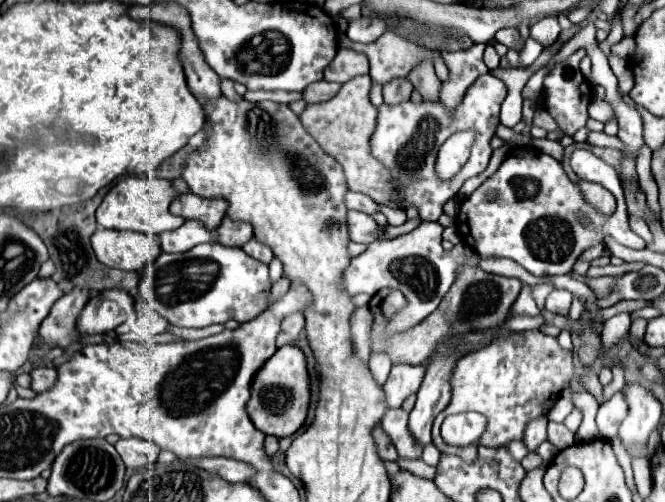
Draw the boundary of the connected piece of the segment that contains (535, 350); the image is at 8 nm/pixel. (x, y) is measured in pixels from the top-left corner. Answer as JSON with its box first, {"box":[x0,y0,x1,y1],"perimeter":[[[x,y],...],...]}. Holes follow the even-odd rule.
{"box":[432,329,574,461],"perimeter":[[[536,329],[532,331],[518,331],[516,335],[508,335],[508,337],[500,337],[494,339],[490,345],[468,353],[466,357],[462,357],[454,369],[452,375],[452,399],[448,403],[448,407],[434,419],[434,427],[432,427],[432,441],[434,445],[444,451],[444,453],[454,453],[460,455],[466,461],[472,461],[476,457],[476,447],[488,445],[488,447],[500,447],[500,445],[508,445],[510,441],[520,441],[524,437],[524,429],[532,419],[540,419],[540,417],[548,417],[550,409],[554,407],[554,403],[558,401],[562,389],[574,379],[574,353],[572,351],[564,351],[554,337],[548,337]],[[462,411],[478,411],[488,419],[488,425],[480,437],[478,443],[472,443],[468,447],[454,447],[444,443],[444,439],[440,437],[440,425],[444,421],[444,417],[452,415],[452,413],[462,413]]]}

